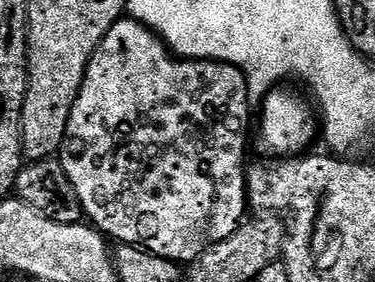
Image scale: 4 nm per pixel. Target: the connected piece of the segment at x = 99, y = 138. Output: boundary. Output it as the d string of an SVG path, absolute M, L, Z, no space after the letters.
M129 17L116 20L112 29L108 29L108 33L100 41L96 53L92 53L92 61L86 70L82 88L72 105L68 129L60 152L64 173L68 173L68 181L72 181L72 189L76 189L76 197L80 197L82 202L83 216L103 235L111 240L119 239L119 244L140 247L143 251L156 257L170 259L179 265L193 264L207 249L232 237L232 233L236 233L247 218L246 130L250 127L250 102L252 96L246 78L238 67L216 63L213 59L183 59L173 54L166 42L145 23L139 23L138 20Z

